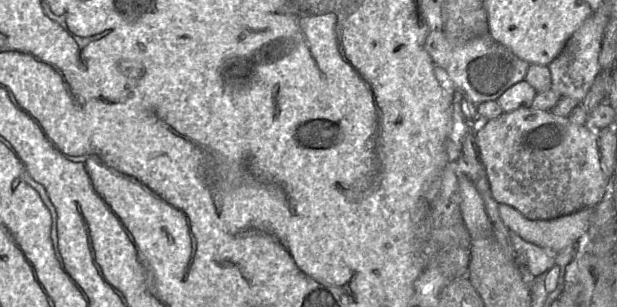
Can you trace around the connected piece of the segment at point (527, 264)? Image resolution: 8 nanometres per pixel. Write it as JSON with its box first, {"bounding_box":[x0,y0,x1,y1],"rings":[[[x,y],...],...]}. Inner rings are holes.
{"bounding_box":[509,231,556,275],"rings":[[[512,231],[509,232],[509,237],[516,262],[532,275],[540,275],[554,265],[556,253],[525,241]]]}

